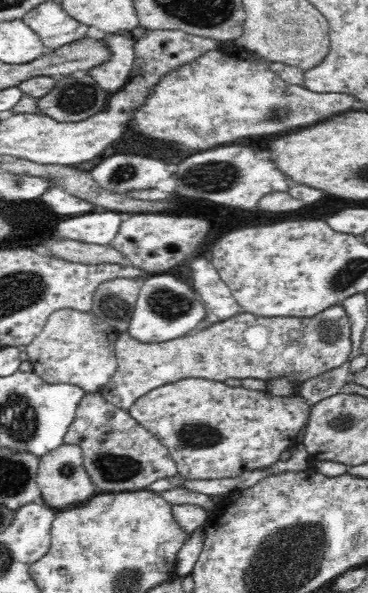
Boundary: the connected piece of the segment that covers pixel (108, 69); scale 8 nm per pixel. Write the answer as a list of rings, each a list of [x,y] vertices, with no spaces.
[[[106,34],[105,40],[112,49],[112,58],[92,67],[88,73],[104,90],[111,94],[116,93],[127,83],[131,75],[136,51],[134,51],[135,40],[124,34]]]

